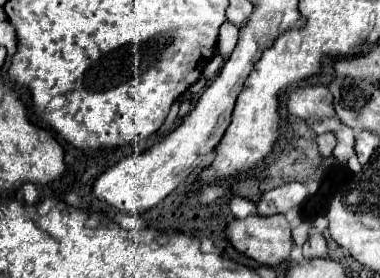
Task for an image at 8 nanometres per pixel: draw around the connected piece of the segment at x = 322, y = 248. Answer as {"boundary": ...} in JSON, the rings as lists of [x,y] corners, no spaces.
{"boundary":[[[319,229],[311,231],[311,237],[303,245],[303,257],[305,259],[327,259],[327,241]]]}

